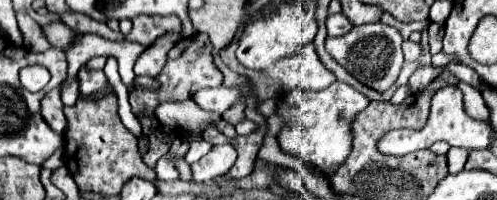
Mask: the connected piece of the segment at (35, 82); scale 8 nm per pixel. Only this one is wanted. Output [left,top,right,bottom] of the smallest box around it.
[19,65,49,91]

